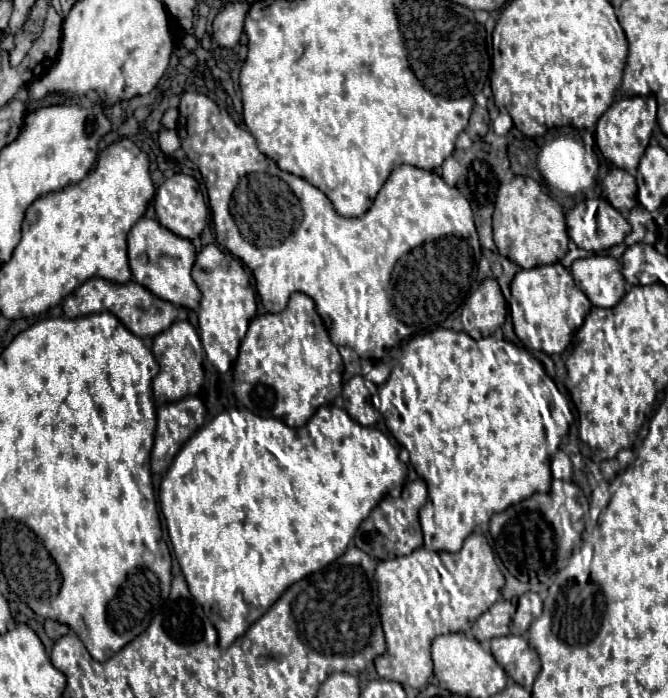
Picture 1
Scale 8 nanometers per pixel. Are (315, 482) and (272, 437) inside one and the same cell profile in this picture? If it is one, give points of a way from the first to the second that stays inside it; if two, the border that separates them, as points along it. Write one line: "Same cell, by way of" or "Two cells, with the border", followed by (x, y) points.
Same cell, by way of (311, 483), (287, 461)

